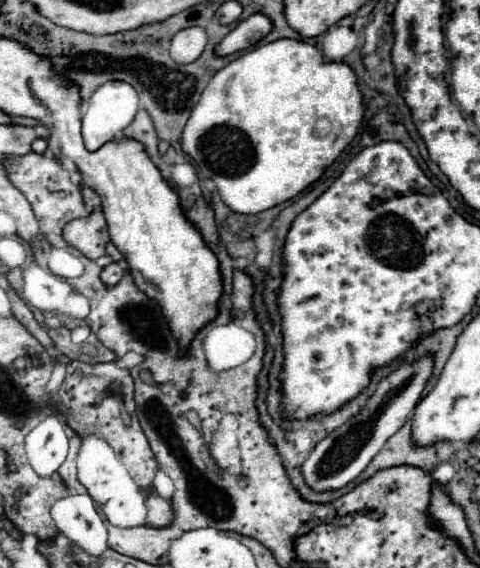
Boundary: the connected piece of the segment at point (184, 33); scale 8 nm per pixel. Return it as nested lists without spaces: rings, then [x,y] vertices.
[[[202,27],[182,29],[172,39],[170,57],[176,63],[192,63],[202,55],[206,41],[208,41],[208,37],[206,37],[206,31]]]

